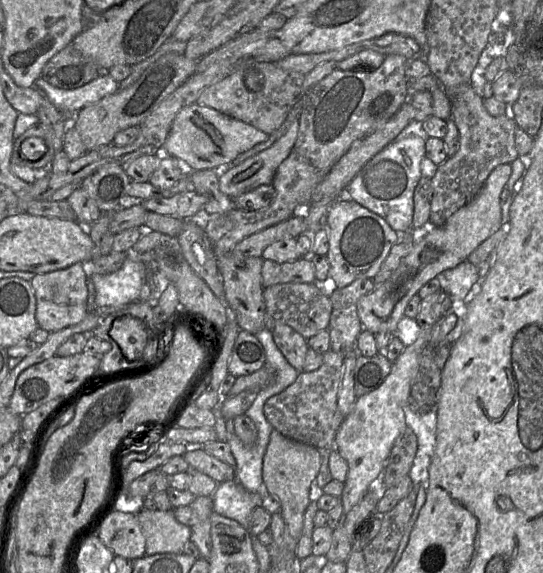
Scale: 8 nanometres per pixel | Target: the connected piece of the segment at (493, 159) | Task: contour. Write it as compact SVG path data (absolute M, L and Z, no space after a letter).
M462 84L455 89L451 99L451 119L459 132L459 149L445 162L437 167L436 173L431 179L432 199L430 210L430 222L434 226L442 226L457 210L468 204L479 193L490 173L501 164L511 164L519 157L515 147L515 131L517 124L513 118L507 115L492 116L483 105L483 98L479 96L471 84Z

